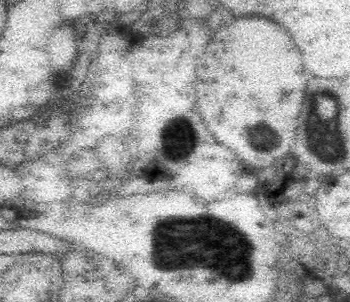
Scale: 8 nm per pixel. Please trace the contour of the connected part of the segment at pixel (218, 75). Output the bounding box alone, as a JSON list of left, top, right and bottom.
[196,17,306,175]

